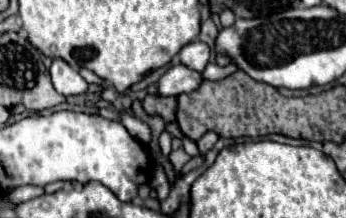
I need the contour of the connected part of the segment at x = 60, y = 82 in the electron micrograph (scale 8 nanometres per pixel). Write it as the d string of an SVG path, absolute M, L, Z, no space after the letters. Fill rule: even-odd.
M55 58L53 64L51 64L51 68L49 68L49 72L51 72L53 86L55 86L55 90L59 94L71 96L71 94L83 94L83 92L87 92L87 82L65 60Z

